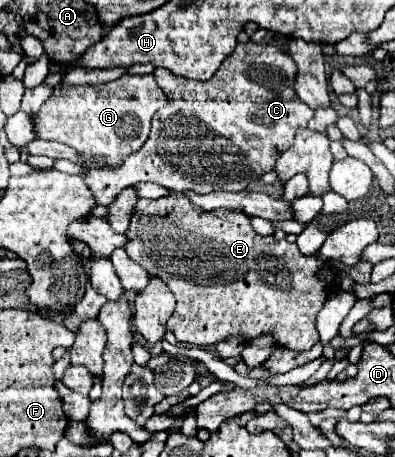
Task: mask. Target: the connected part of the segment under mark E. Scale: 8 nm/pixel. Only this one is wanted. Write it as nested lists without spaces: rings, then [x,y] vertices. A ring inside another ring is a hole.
[[[170,193],[162,199],[138,199],[134,219],[130,221],[130,229],[126,233],[128,257],[134,257],[150,275],[158,275],[176,297],[176,311],[172,319],[168,319],[168,329],[176,335],[176,339],[180,343],[192,343],[206,349],[232,335],[240,335],[244,343],[250,343],[260,335],[270,335],[280,347],[298,353],[312,349],[312,345],[320,341],[316,315],[334,293],[334,285],[318,277],[324,261],[320,261],[318,255],[302,255],[298,245],[288,243],[286,239],[276,241],[274,235],[258,235],[250,223],[250,217],[238,209],[204,211],[176,199],[188,197],[182,193]],[[176,233],[198,237],[198,245],[190,245],[188,249],[180,249],[176,253],[166,253],[164,247],[168,247],[168,239]]]

